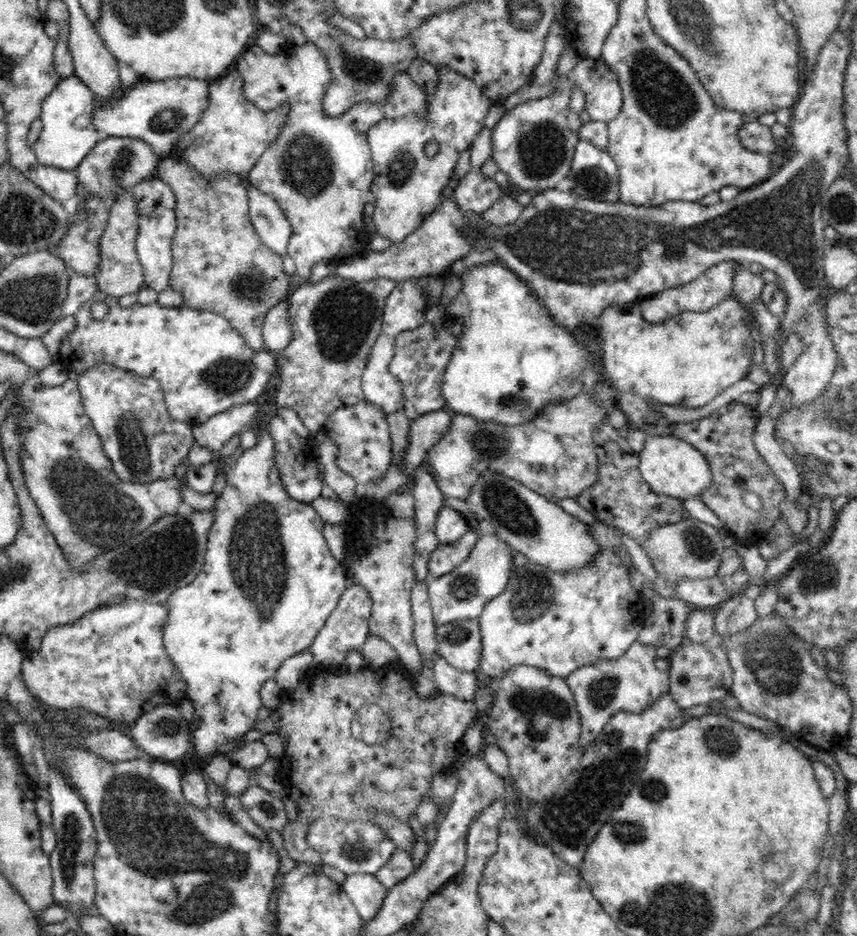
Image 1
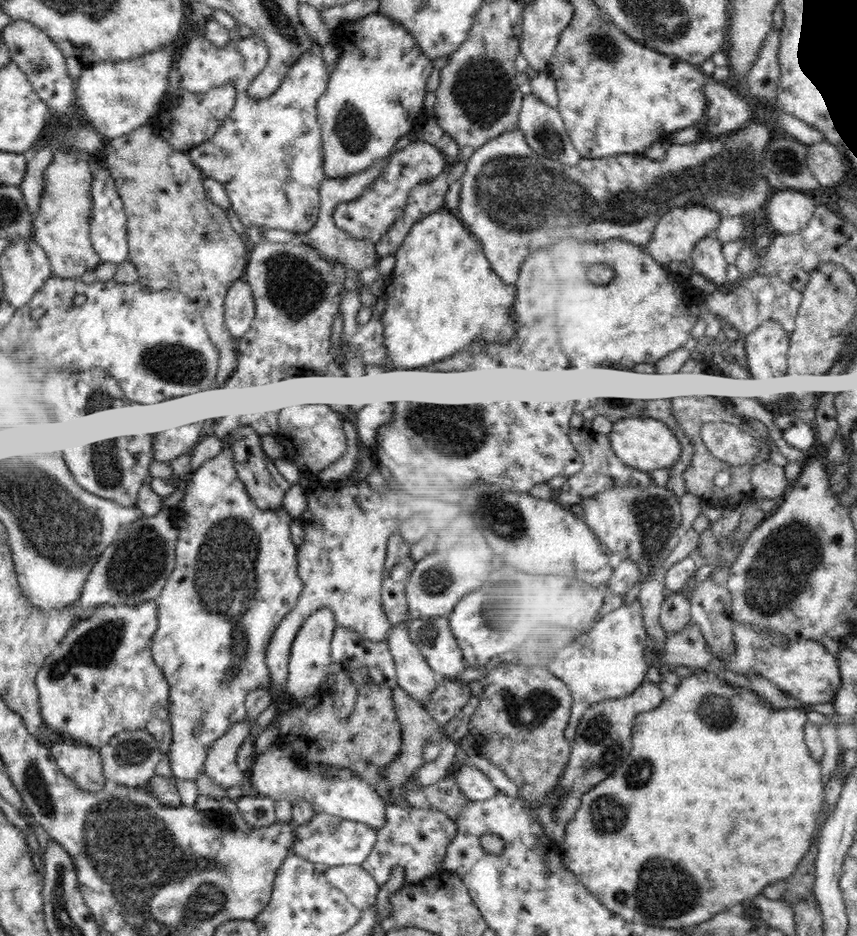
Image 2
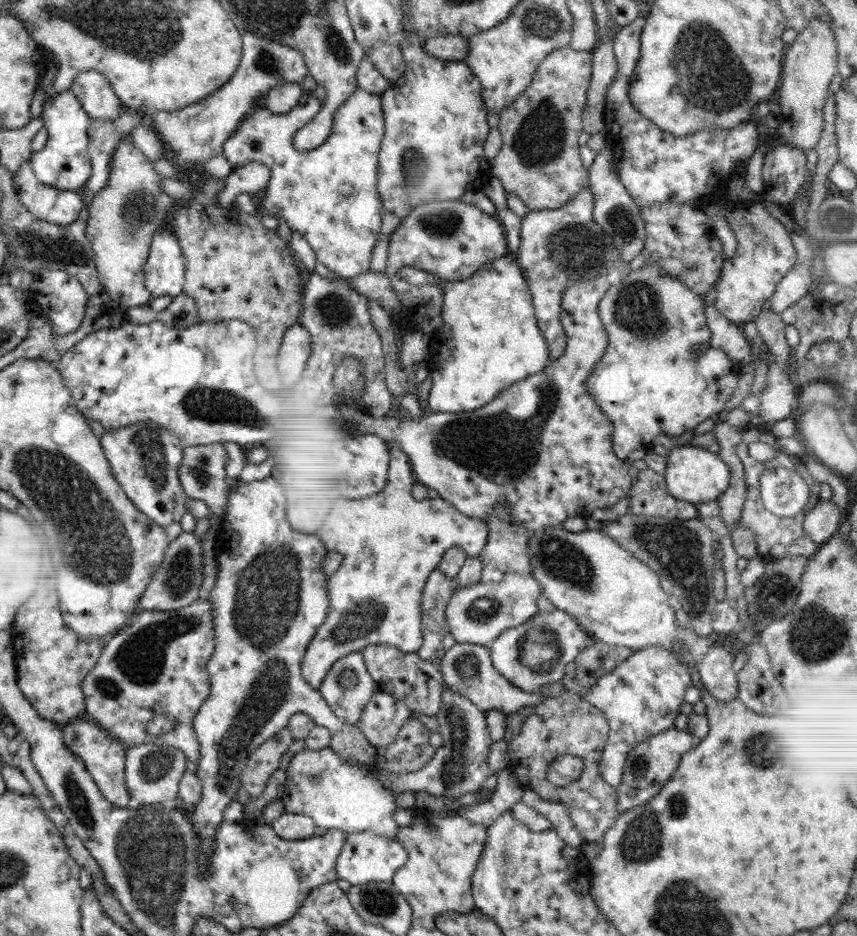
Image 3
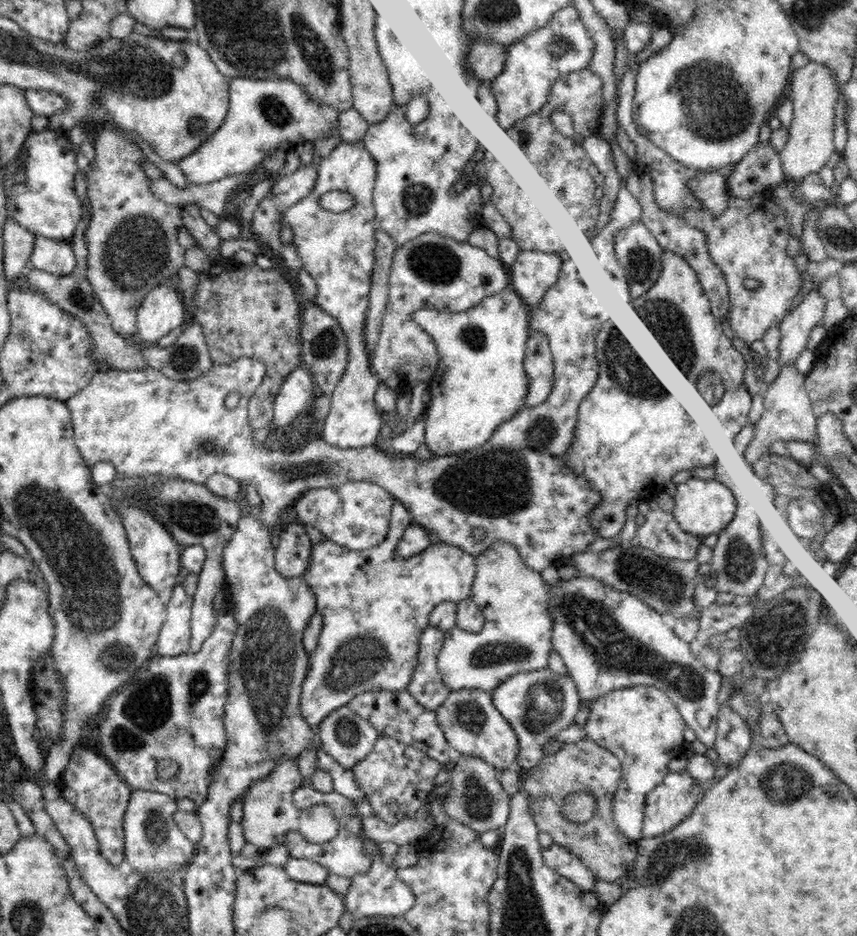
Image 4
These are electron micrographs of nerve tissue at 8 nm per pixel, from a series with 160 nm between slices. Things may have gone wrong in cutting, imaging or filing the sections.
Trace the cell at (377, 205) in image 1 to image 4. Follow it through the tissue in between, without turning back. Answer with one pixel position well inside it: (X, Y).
(422, 188)

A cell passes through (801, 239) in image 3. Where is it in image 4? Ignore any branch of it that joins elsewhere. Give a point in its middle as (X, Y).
(795, 329)

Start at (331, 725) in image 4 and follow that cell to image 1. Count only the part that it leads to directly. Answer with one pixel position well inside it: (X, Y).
(348, 627)

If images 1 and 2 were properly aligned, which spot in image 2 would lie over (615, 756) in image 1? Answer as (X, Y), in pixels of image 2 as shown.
(600, 738)

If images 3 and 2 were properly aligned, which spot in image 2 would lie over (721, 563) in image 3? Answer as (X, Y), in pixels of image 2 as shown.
(675, 525)

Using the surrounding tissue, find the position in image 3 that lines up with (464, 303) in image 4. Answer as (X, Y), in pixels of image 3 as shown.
(463, 265)

